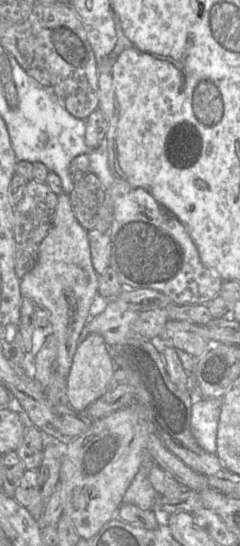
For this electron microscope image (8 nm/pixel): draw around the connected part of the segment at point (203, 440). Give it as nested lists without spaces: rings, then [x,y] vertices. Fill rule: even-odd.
[[[222,398],[202,399],[192,404],[191,432],[199,446],[217,456],[217,433]]]

